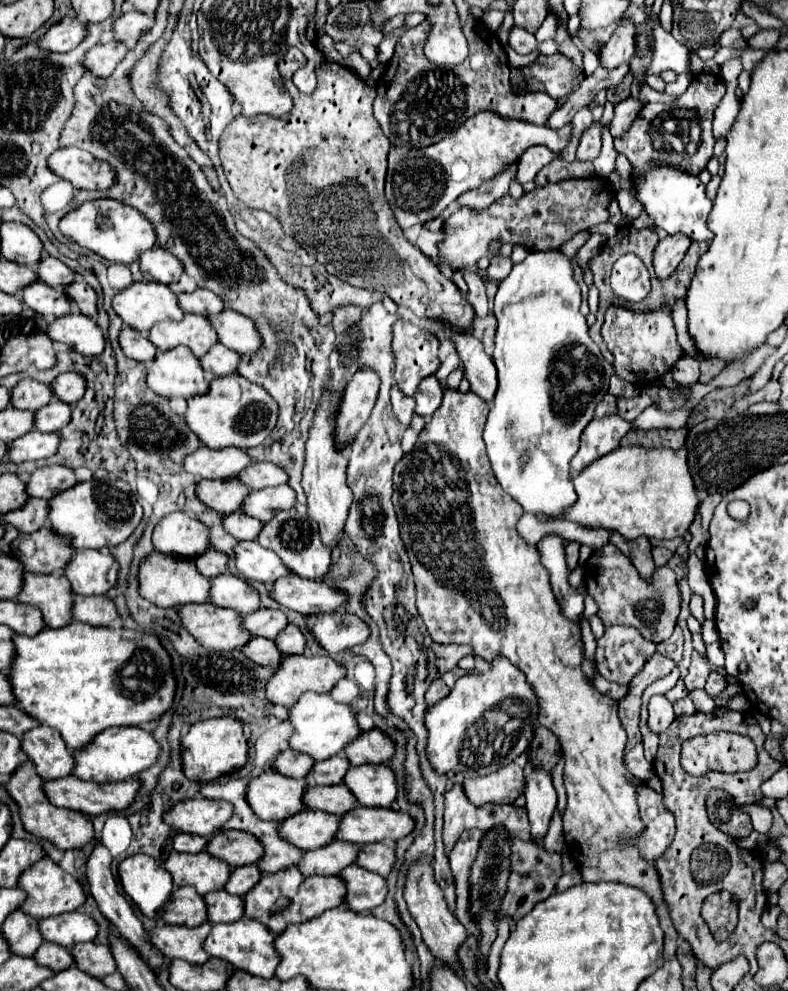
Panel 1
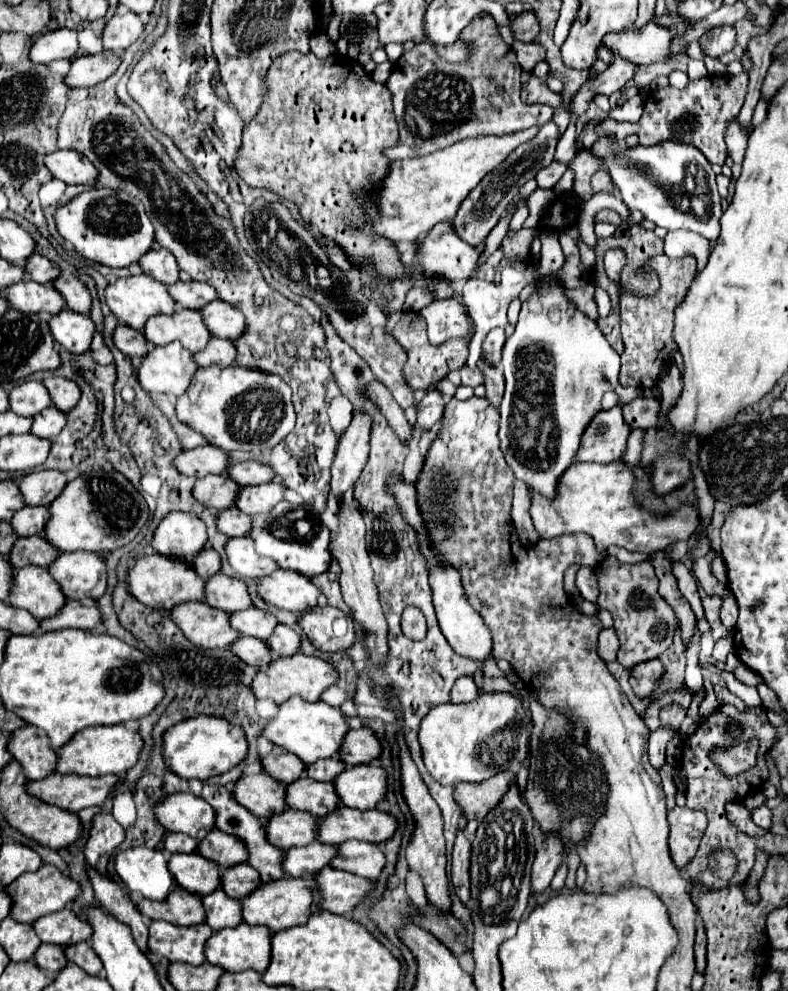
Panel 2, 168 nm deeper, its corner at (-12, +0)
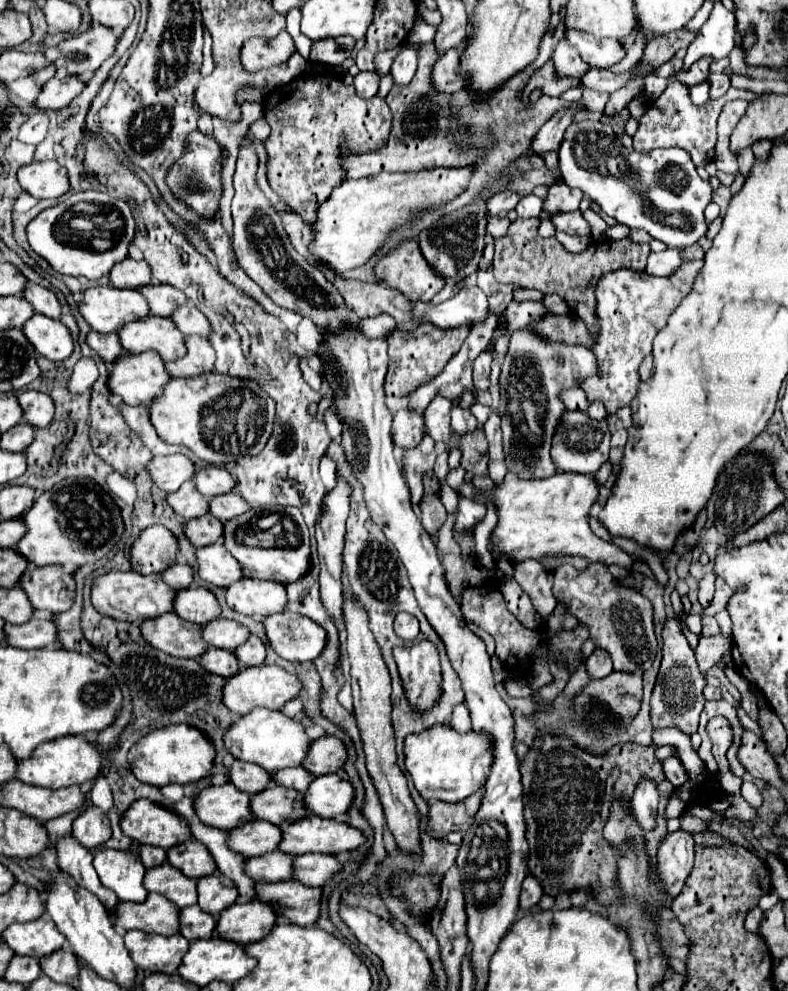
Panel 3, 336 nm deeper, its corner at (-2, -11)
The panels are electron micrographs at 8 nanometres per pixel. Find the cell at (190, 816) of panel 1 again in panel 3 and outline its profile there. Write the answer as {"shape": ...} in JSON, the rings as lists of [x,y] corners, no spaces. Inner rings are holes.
{"shape":[[[146,798],[136,800],[120,822],[126,836],[140,844],[160,846],[164,850],[178,846],[192,838],[190,826],[182,816],[166,810]]]}

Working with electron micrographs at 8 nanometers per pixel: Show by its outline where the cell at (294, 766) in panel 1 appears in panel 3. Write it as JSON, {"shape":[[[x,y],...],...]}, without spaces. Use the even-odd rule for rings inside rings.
{"shape":[[[236,760],[232,768],[228,770],[230,782],[236,784],[236,788],[242,788],[250,796],[260,794],[272,784],[272,774],[264,768],[258,768],[258,764],[250,764],[244,760]]]}

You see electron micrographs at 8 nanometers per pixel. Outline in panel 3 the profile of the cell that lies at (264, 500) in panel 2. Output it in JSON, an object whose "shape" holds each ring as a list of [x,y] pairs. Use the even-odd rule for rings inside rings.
{"shape":[[[222,494],[222,496],[214,496],[210,500],[210,514],[222,522],[228,522],[250,510],[252,508],[248,506],[248,502],[244,498],[240,498],[238,494]]]}

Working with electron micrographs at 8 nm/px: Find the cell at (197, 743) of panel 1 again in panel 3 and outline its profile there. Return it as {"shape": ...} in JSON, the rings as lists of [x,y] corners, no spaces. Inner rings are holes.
{"shape":[[[188,724],[166,726],[162,730],[154,730],[150,736],[144,736],[128,754],[128,762],[138,780],[152,786],[168,786],[168,784],[190,784],[208,776],[216,758],[216,748],[210,738],[206,738],[198,728]]]}

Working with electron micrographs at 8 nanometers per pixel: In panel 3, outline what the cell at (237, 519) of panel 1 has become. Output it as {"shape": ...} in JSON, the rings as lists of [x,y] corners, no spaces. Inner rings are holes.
{"shape":[[[206,514],[206,516],[200,516],[198,520],[188,520],[184,524],[184,532],[192,540],[192,544],[202,548],[202,546],[210,546],[210,544],[220,542],[224,528],[218,518]]]}

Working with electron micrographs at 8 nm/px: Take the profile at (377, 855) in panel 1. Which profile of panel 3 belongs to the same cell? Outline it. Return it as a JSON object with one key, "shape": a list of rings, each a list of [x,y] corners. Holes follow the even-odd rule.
{"shape":[[[306,854],[296,858],[294,880],[300,880],[306,886],[324,886],[342,872],[342,868],[342,862],[332,854]]]}

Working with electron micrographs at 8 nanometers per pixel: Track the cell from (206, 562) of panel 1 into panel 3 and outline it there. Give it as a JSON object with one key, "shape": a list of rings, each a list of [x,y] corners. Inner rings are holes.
{"shape":[[[174,564],[174,568],[168,568],[164,574],[166,584],[170,584],[170,588],[174,590],[182,590],[188,588],[194,580],[194,570],[188,564]]]}

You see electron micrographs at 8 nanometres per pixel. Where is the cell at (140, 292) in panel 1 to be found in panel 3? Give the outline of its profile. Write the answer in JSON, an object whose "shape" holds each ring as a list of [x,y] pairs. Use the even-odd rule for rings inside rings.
{"shape":[[[102,284],[84,292],[80,312],[96,332],[108,334],[120,332],[128,322],[148,318],[150,306],[138,290],[120,290],[110,284]]]}

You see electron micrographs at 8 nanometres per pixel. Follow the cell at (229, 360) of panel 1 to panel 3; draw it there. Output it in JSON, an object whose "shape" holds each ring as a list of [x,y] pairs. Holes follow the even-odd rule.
{"shape":[[[188,336],[186,348],[188,348],[188,354],[182,360],[166,362],[166,368],[174,378],[192,378],[192,376],[200,376],[204,372],[214,370],[216,354],[214,354],[214,348],[210,346],[208,338]]]}

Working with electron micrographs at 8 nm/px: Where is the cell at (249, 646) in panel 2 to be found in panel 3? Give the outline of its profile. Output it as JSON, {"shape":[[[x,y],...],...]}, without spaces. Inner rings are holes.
{"shape":[[[208,648],[206,654],[202,654],[200,662],[208,672],[214,672],[224,678],[232,678],[240,672],[240,662],[234,652],[222,650],[222,648]]]}

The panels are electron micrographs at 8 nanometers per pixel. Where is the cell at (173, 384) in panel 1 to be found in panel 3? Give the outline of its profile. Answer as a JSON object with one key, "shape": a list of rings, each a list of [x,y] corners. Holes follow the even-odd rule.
{"shape":[[[158,352],[132,354],[118,358],[110,370],[108,388],[112,394],[122,396],[130,406],[150,406],[162,396],[164,386],[172,380],[166,370],[166,362]]]}

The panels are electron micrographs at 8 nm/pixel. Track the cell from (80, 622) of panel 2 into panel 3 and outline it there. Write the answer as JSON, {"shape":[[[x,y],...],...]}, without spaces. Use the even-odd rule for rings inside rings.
{"shape":[[[34,618],[22,626],[6,624],[6,634],[10,636],[10,646],[32,650],[32,648],[42,648],[42,646],[44,648],[52,646],[58,638],[58,628],[54,620]]]}

